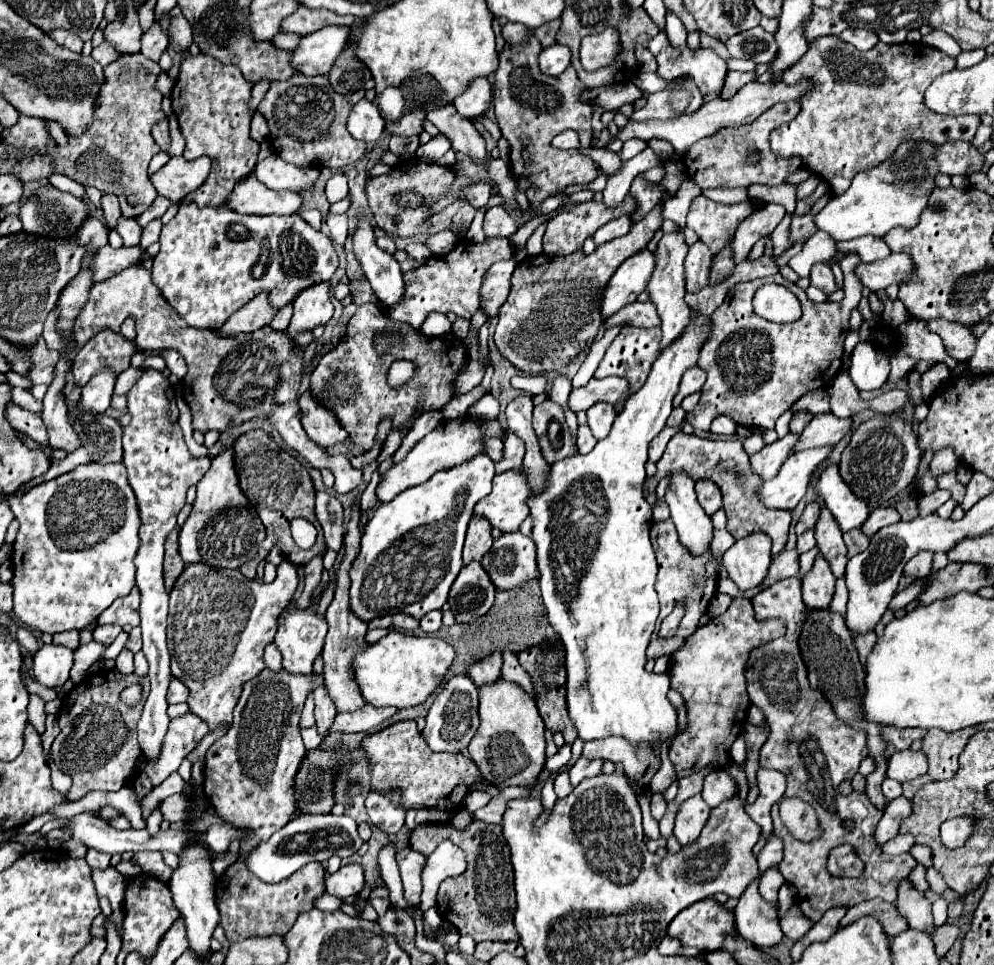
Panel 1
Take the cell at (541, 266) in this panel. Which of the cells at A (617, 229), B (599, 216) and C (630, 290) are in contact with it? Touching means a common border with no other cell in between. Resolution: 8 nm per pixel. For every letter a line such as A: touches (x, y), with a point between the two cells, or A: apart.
A: touches (616, 238)
B: touches (561, 255)
C: touches (610, 278)

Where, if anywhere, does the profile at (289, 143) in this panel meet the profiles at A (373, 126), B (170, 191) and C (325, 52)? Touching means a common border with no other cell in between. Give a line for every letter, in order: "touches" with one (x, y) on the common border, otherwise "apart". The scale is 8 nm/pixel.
A: touches (348, 130)
B: apart
C: touches (310, 76)

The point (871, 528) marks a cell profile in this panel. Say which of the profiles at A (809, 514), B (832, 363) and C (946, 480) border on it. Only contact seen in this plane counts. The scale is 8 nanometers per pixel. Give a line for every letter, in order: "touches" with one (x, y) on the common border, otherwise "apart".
A: apart
B: apart
C: apart

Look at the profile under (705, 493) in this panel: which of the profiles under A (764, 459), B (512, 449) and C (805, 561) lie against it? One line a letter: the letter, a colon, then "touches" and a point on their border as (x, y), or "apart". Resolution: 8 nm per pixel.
A: apart
B: apart
C: apart

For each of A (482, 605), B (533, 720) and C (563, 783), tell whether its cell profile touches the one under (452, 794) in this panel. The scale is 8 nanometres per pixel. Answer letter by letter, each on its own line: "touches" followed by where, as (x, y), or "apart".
A: apart
B: touches (476, 766)
C: apart

